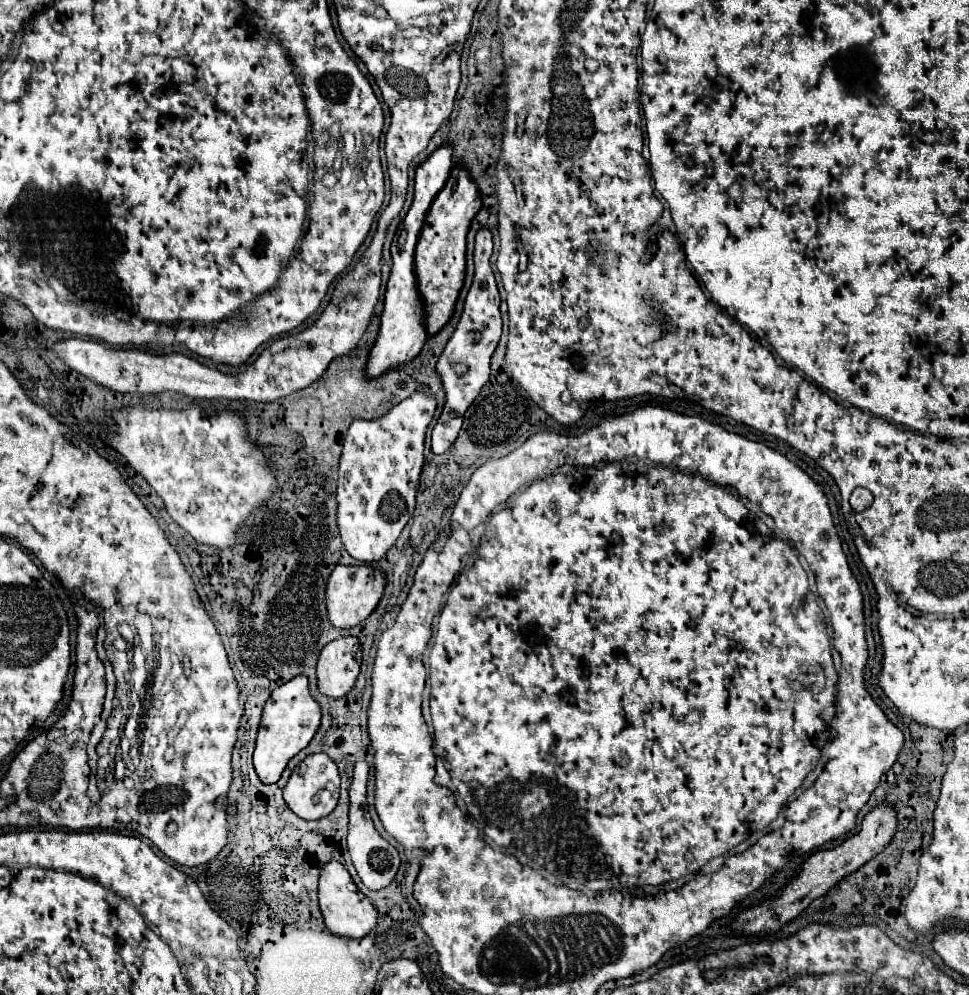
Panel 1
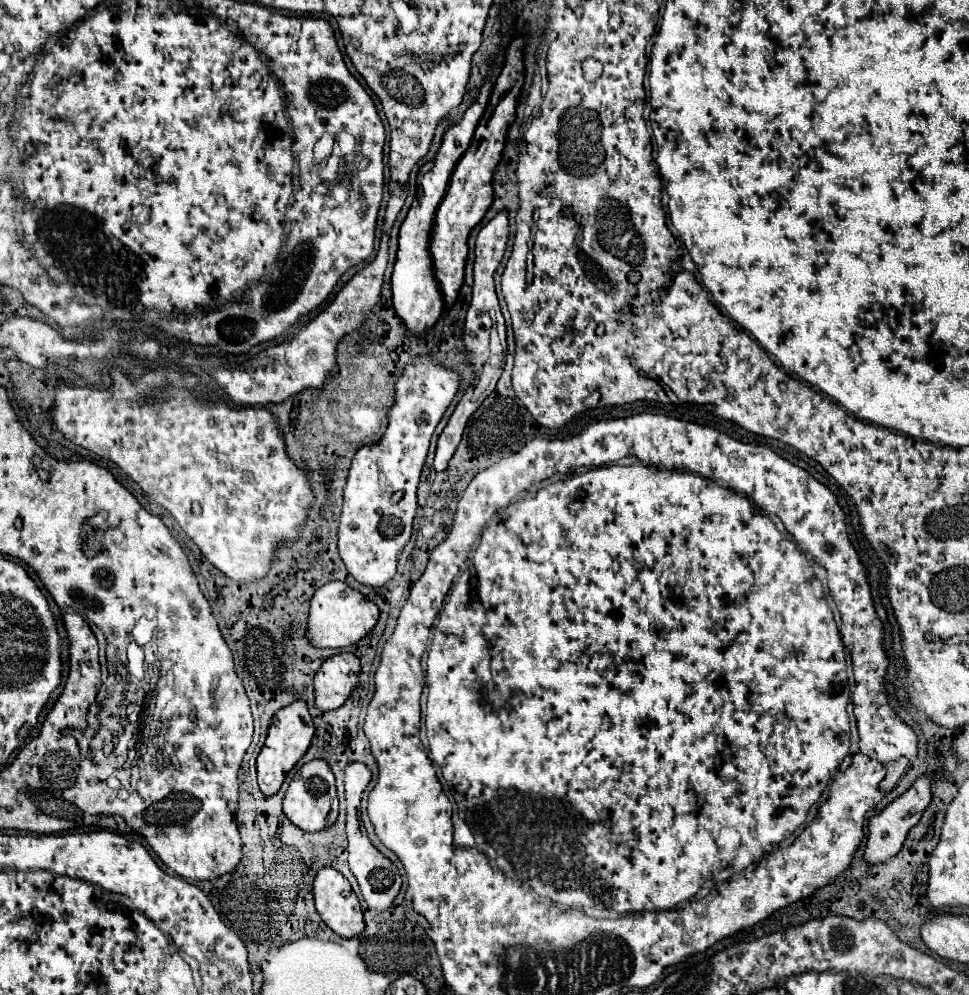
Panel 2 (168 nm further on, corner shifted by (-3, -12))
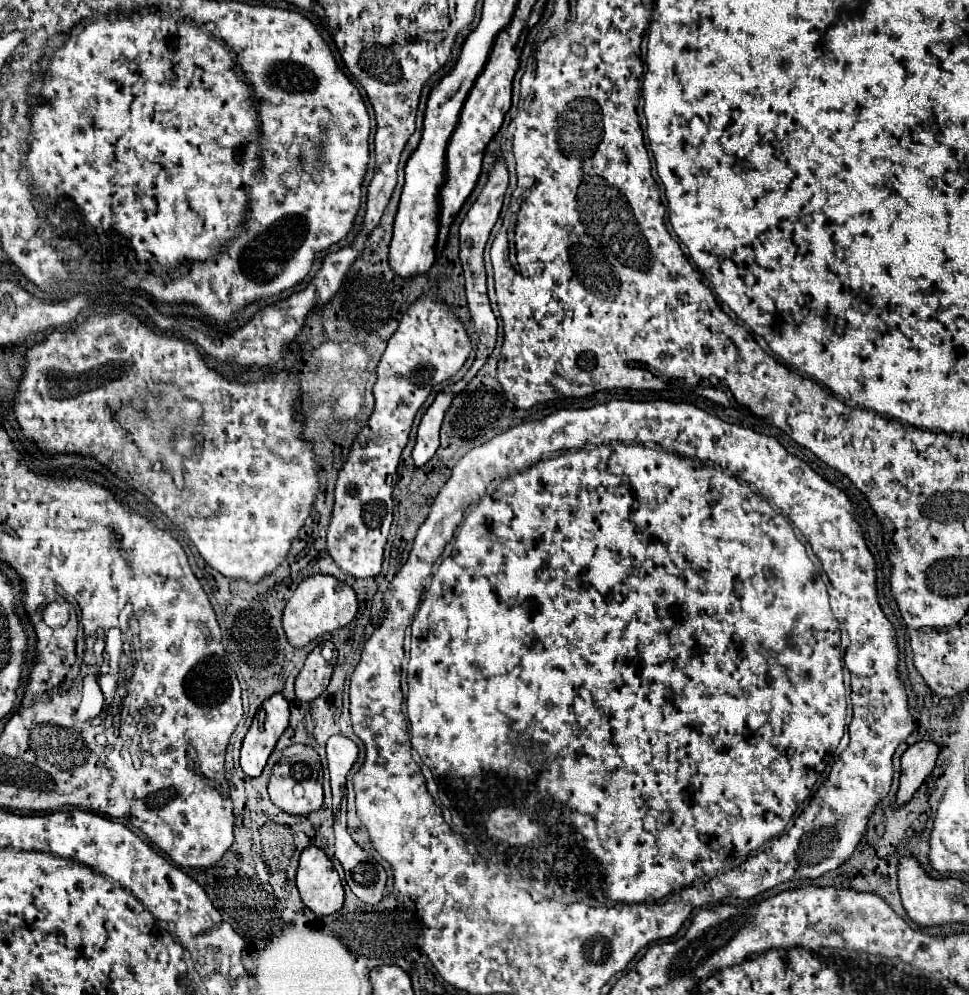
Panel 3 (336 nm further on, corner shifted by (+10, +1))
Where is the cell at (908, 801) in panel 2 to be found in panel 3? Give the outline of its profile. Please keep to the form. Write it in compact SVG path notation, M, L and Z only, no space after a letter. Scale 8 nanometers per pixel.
M919 741L911 745L901 757L901 771L905 773L899 783L897 799L891 803L891 809L899 809L911 801L913 793L921 787L925 777L935 769L939 747L933 741Z

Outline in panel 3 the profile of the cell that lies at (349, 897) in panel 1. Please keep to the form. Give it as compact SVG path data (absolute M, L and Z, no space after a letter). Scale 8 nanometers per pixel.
M315 845L305 847L297 869L297 889L303 903L319 917L333 915L343 907L343 885L331 859Z

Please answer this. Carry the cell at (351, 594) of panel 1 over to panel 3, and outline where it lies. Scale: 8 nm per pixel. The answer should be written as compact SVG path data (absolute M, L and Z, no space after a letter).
M311 575L297 585L293 597L287 601L287 607L283 611L283 629L293 647L305 647L319 635L349 625L355 619L357 611L357 595L347 583L331 575Z

